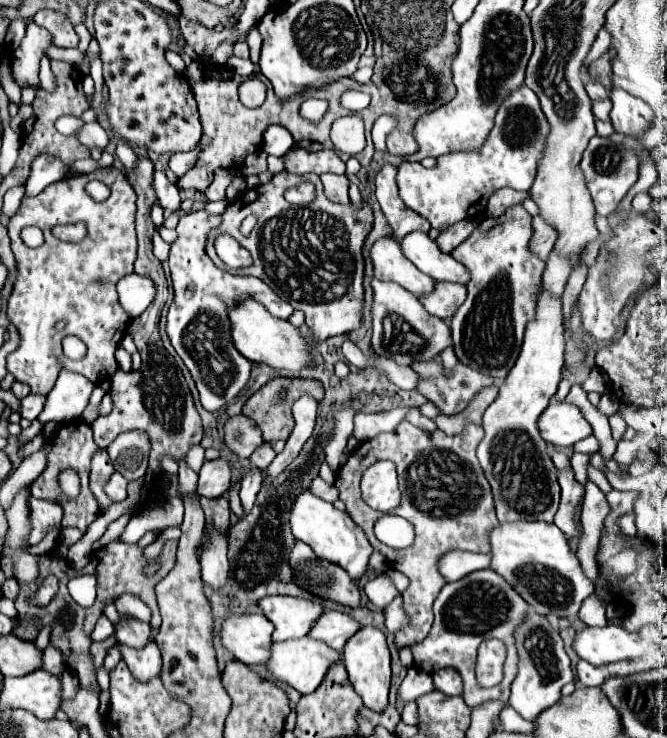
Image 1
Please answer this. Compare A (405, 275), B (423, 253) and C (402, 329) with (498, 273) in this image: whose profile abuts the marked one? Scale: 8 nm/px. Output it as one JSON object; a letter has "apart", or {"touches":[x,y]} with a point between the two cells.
{"A":"apart","B":{"touches":[463,266]},"C":{"touches":[450,333]}}

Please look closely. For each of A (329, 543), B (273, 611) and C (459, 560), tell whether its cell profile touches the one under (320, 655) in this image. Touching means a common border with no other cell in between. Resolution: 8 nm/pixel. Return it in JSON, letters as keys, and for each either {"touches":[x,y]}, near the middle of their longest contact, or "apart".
{"A":"apart","B":{"touches":[290,639]},"C":"apart"}

